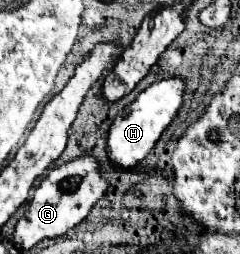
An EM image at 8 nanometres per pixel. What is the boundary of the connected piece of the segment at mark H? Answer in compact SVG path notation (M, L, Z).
M179 77L163 79L159 83L149 85L143 93L139 93L139 97L129 107L125 107L111 123L109 137L107 137L109 159L123 169L129 169L129 167L135 167L137 163L141 163L143 157L147 157L153 151L153 147L161 139L163 131L177 117L177 113L183 105L183 93L185 93L185 81Z

